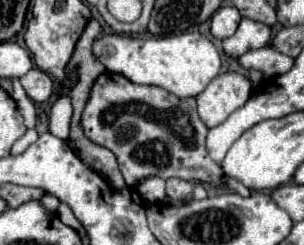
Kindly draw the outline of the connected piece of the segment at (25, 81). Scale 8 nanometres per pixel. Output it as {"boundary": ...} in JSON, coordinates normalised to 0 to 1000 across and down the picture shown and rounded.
{"boundary":[[[99,282],[79,314],[66,314],[66,339],[86,388],[118,420],[145,420],[171,388],[171,322],[132,282]]]}

